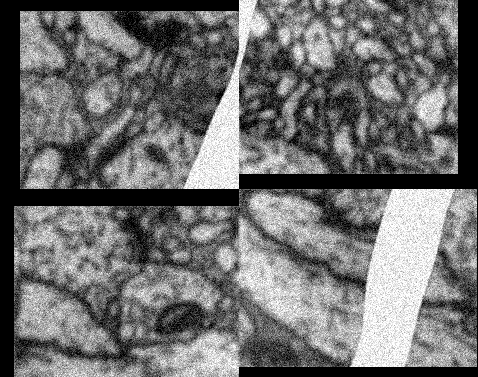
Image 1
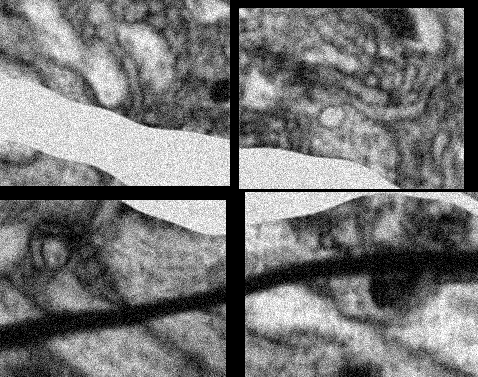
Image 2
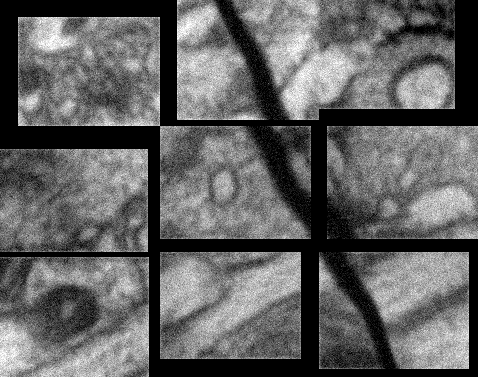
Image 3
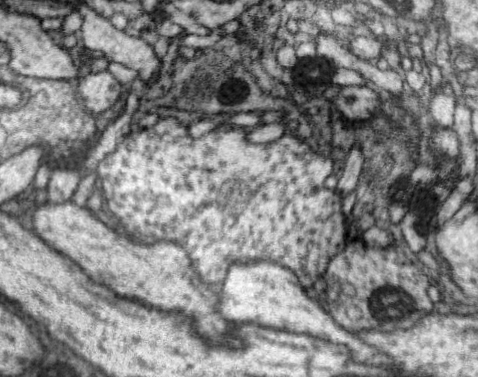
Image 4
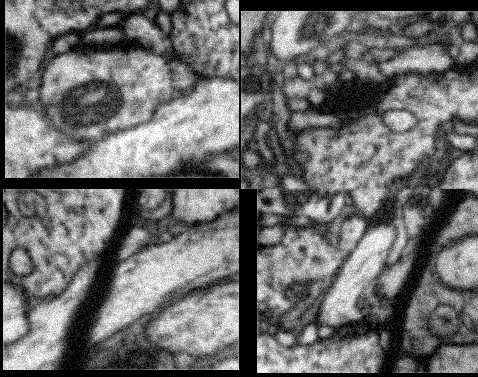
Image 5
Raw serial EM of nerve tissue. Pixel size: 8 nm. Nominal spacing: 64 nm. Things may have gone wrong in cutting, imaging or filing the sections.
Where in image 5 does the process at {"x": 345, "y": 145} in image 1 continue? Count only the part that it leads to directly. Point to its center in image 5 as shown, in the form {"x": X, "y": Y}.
{"x": 169, "y": 3}

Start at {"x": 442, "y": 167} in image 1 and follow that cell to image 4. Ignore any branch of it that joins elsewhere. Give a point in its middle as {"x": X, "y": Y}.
{"x": 445, "y": 140}

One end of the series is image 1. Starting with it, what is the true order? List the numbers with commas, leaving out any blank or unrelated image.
1, 4, 2, 5, 3

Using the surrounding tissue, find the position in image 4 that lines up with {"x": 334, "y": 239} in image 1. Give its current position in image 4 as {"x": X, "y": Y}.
{"x": 123, "y": 260}

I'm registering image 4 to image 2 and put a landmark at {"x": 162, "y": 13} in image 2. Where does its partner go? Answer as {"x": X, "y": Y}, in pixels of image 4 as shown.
{"x": 157, "y": 26}

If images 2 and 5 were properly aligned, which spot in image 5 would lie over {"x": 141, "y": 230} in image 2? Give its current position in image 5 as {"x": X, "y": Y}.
{"x": 360, "y": 340}

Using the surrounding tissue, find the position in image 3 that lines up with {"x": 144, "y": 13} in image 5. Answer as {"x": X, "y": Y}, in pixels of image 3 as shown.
{"x": 112, "y": 229}

